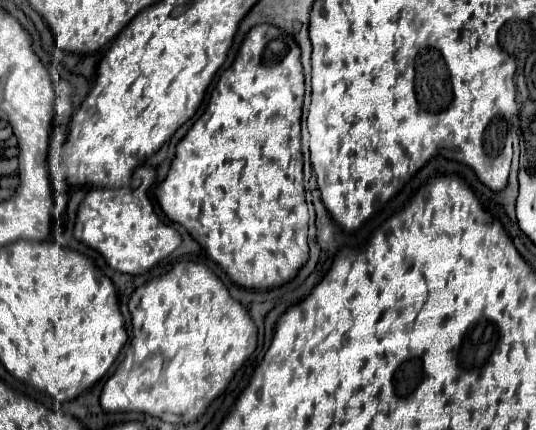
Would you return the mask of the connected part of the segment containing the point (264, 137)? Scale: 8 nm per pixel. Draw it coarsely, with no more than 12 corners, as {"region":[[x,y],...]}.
{"region":[[254,25],[158,205],[244,289],[308,261],[298,43]]}

